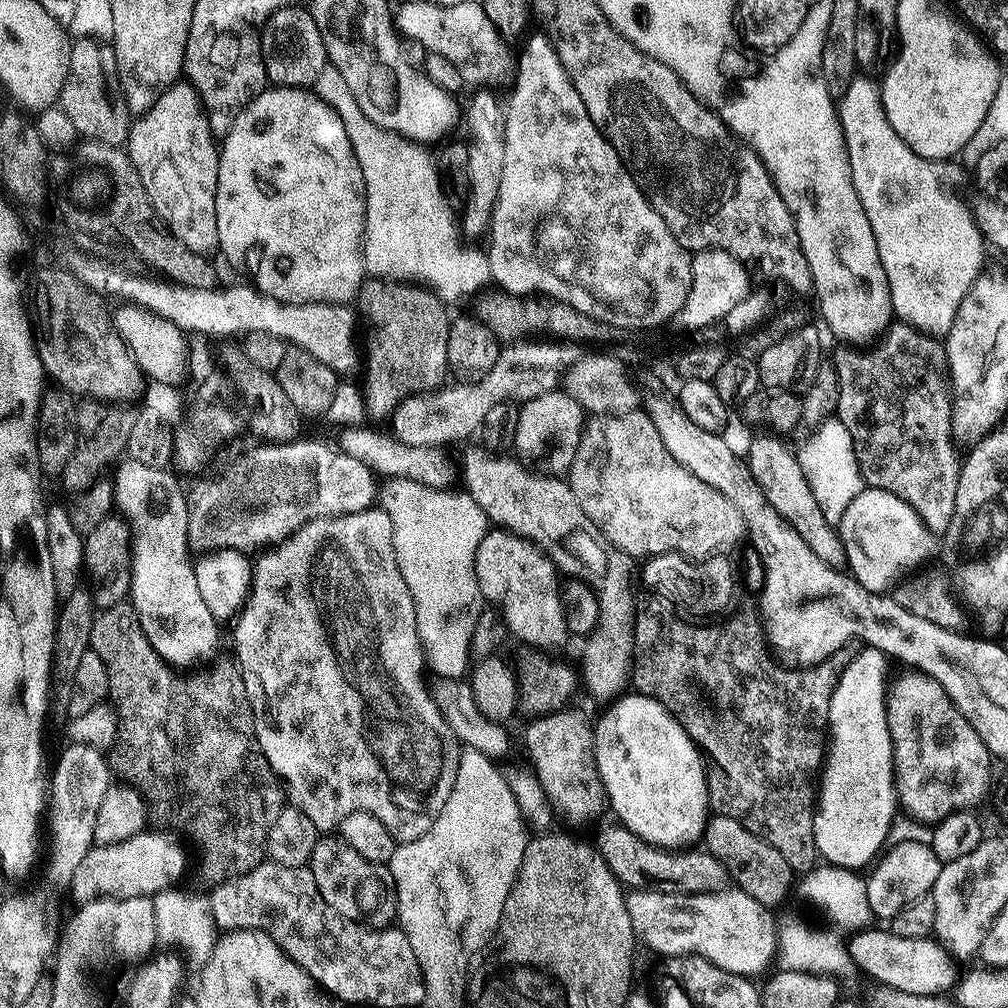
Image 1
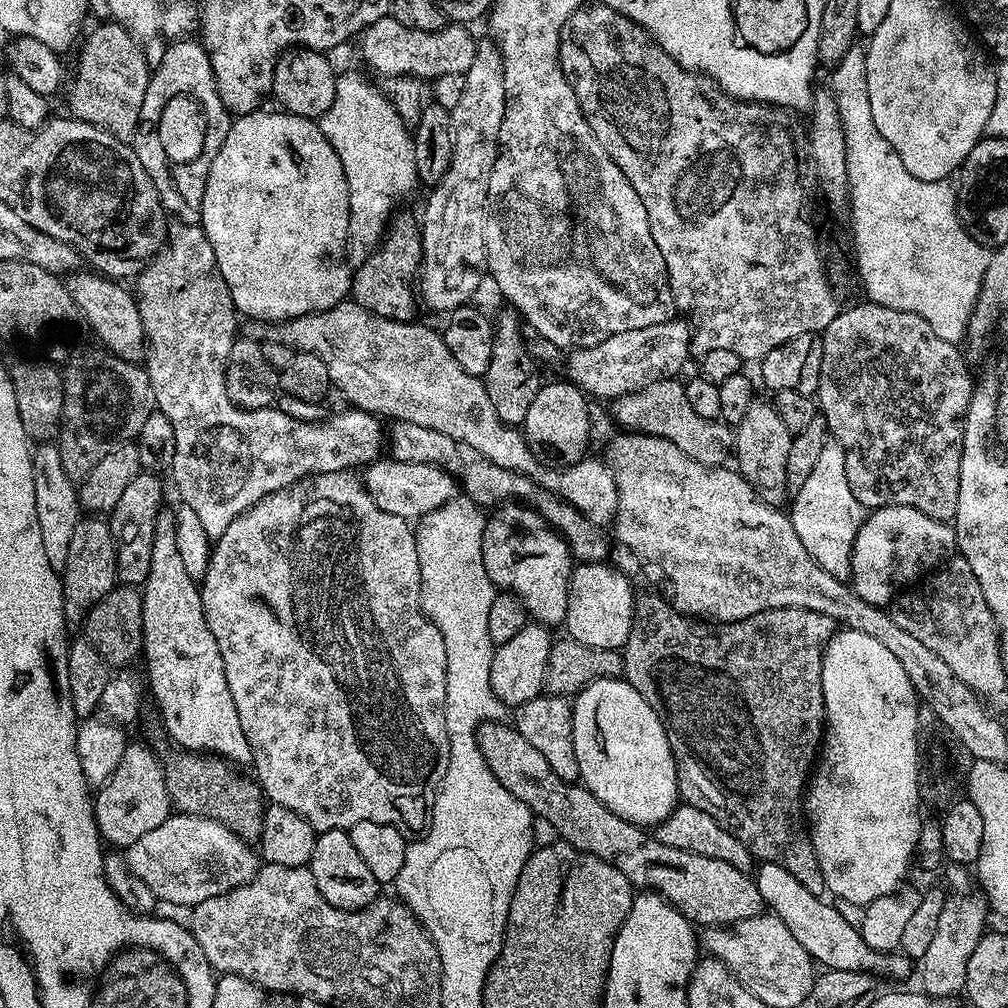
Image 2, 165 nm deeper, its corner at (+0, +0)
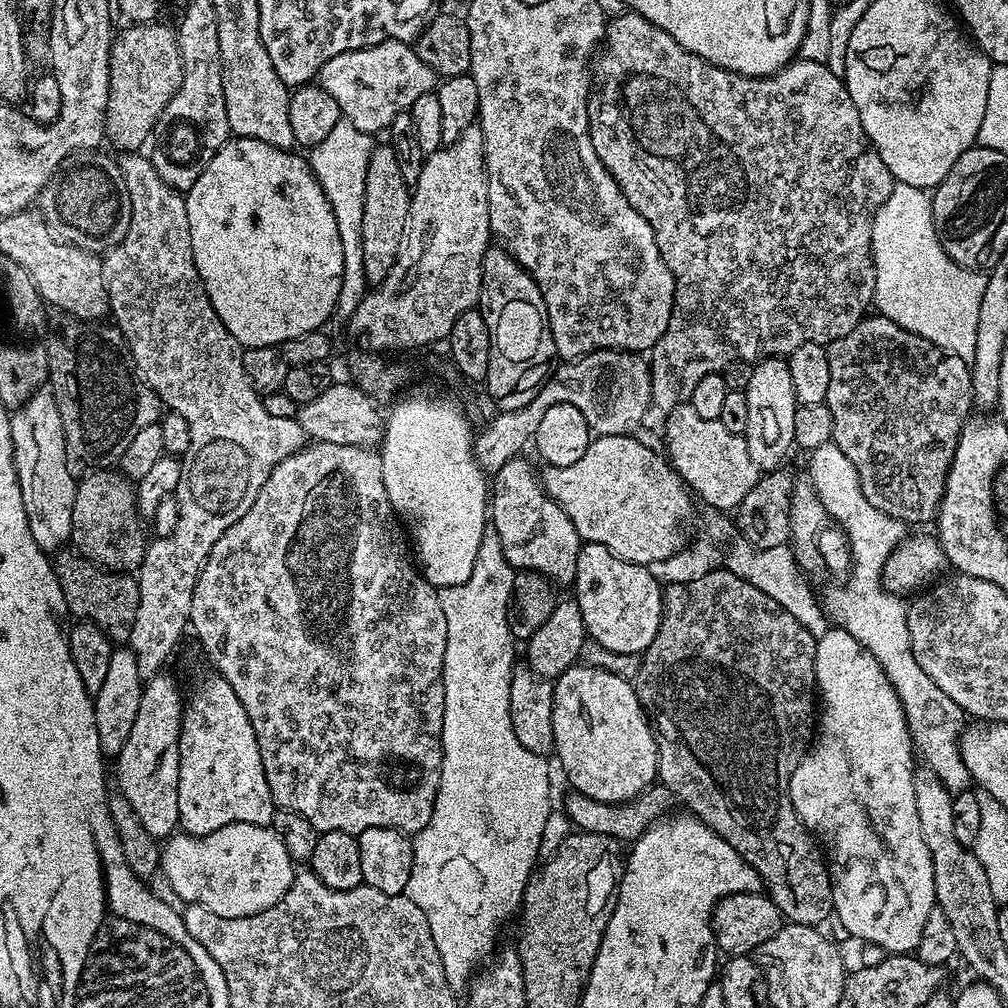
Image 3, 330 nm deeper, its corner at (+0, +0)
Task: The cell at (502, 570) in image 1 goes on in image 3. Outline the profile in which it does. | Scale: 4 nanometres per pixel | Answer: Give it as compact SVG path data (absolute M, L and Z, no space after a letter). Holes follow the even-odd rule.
M524 458L506 462L490 480L490 526L498 530L498 542L506 562L526 572L537 572L553 585L575 585L581 538L574 522L544 492L541 477L528 469Z

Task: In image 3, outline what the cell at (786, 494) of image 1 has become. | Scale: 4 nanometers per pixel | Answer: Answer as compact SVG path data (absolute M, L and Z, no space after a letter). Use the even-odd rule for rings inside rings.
M765 357L757 361L752 367L746 394L749 421L744 437L750 458L762 472L775 471L783 465L782 460L795 443L793 432L797 403L787 361L783 357Z

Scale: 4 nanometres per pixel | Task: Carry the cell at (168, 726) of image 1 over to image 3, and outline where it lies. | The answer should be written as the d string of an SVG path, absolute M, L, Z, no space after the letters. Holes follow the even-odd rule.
M72 550L61 551L55 557L54 567L69 613L77 612L77 617L96 624L113 642L131 641L140 601L140 586L135 575L102 568Z

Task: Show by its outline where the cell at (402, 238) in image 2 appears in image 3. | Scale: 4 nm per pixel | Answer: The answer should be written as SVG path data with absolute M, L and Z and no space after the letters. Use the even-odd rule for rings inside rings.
M377 143L366 166L366 194L362 210L362 266L369 285L375 286L384 281L394 266L411 201L410 186L402 178L391 143Z

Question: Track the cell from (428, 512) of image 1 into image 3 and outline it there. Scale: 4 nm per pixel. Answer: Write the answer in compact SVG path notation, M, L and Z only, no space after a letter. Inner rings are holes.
M491 526L485 527L482 544L478 546L478 556L474 558L474 568L470 570L470 576L466 582L458 586L439 589L442 602L442 614L446 614L446 658L444 659L444 717L442 718L442 774L438 794L434 802L434 810L430 814L430 822L422 831L415 833L412 840L412 853L414 854L414 866L410 870L410 882L406 895L426 914L426 922L430 922L430 934L434 934L434 946L438 946L438 954L442 958L442 966L446 970L446 982L450 982L453 990L460 990L471 981L474 973L493 955L497 947L496 935L500 932L500 923L511 912L519 909L524 899L524 888L528 885L538 861L539 843L542 830L545 829L546 818L554 809L552 803L552 784L548 781L548 760L545 757L534 754L514 738L514 726L510 726L510 682L512 681L512 669L517 667L516 648L517 641L513 640L508 625L508 603L514 590L514 578L517 569L506 562L506 554L502 554L502 546L498 542L498 530Z

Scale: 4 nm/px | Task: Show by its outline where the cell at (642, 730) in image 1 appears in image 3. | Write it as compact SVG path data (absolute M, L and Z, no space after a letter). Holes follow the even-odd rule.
M573 666L567 668L561 676L555 677L552 685L552 721L554 722L554 756L560 759L560 764L564 767L564 772L568 775L571 787L575 791L586 794L590 798L598 798L602 802L620 804L624 800L632 800L639 796L645 788L649 787L657 779L656 770L656 738L652 734L652 726L648 723L648 718L644 714L644 708L640 705L640 699L636 696L635 687L629 681L618 678L606 670L598 670L587 666Z

